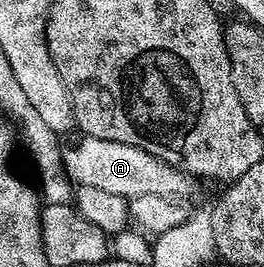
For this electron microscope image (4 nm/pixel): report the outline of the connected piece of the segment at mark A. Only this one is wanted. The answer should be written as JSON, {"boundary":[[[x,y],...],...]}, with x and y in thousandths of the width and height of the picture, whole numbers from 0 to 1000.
{"boundary":[[[311,506],[307,524],[231,554],[239,637],[288,700],[348,697],[402,723],[443,727],[481,753],[527,742],[527,727],[735,730],[750,678],[701,644],[527,562],[527,547],[481,547],[481,532],[420,532],[405,517]]]}

